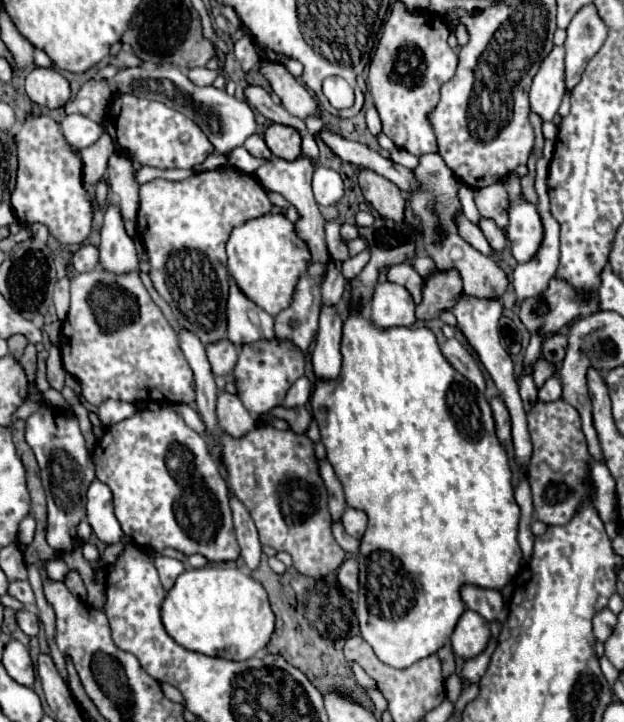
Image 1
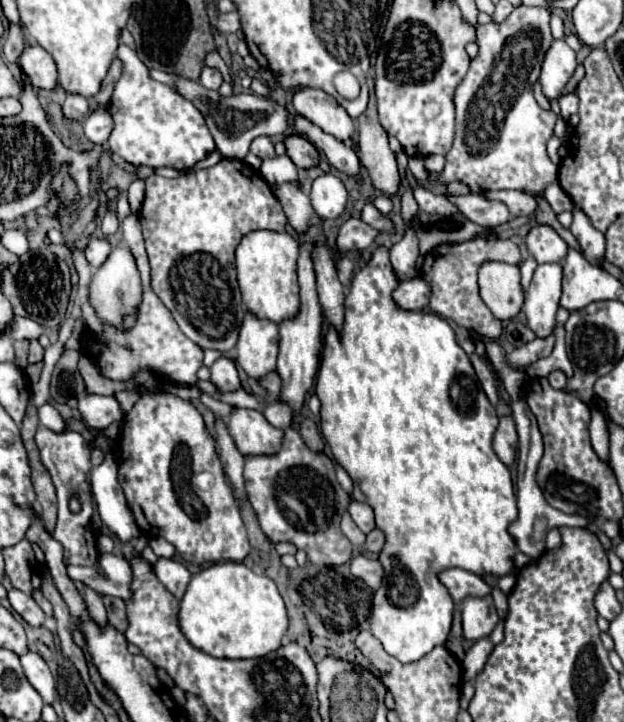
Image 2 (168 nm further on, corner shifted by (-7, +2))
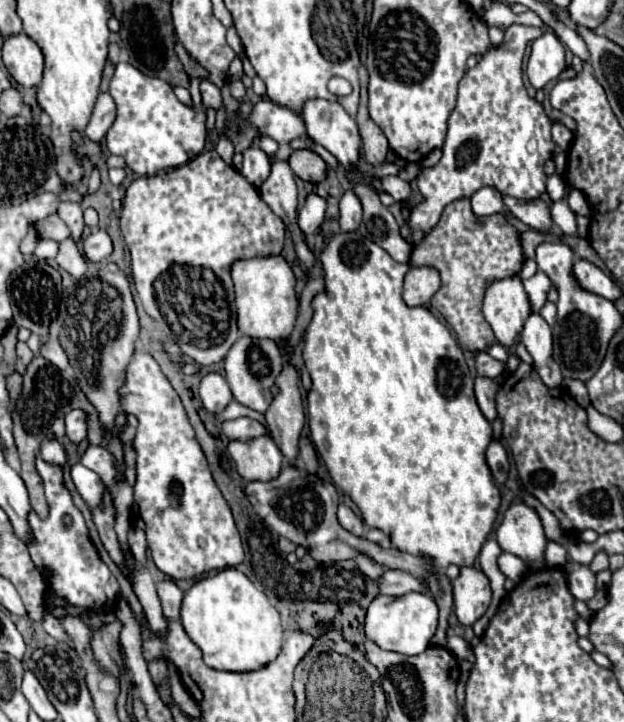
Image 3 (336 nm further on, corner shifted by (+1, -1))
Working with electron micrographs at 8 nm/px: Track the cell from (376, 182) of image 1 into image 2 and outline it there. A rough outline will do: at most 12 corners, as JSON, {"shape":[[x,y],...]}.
{"shape":[[376,97],[358,117],[360,163],[372,185],[396,195],[400,173],[378,121]]}

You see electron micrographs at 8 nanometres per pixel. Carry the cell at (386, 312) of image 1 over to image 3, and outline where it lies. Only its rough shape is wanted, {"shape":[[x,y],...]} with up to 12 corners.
{"shape":[[412,266],[404,278],[404,302],[426,306],[440,288],[432,266]]}

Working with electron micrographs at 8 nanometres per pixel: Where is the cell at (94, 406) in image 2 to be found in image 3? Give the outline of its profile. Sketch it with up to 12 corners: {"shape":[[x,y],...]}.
{"shape":[[72,410],[64,416],[72,444],[86,438],[86,414]]}

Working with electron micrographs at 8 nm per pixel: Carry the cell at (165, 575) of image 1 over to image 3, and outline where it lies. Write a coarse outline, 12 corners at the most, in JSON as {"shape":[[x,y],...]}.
{"shape":[[172,580],[156,586],[168,622],[180,620],[182,590]]}

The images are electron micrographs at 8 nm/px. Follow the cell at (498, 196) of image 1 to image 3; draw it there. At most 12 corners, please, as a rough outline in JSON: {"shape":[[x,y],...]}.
{"shape":[[504,196],[516,218],[534,230],[552,228],[550,208],[540,200]]}

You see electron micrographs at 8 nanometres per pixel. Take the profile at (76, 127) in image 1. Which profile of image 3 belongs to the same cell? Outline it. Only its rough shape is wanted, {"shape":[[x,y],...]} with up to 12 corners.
{"shape":[[100,92],[86,136],[100,142],[114,124],[116,106]]}

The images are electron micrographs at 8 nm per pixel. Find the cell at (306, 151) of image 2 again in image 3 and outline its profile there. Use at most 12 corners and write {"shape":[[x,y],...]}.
{"shape":[[294,150],[292,172],[312,184],[326,178],[326,162],[312,150]]}

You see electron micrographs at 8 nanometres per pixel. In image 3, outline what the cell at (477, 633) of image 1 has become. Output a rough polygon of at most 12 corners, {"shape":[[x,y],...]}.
{"shape":[[460,568],[452,582],[456,616],[472,626],[490,606],[488,576]]}

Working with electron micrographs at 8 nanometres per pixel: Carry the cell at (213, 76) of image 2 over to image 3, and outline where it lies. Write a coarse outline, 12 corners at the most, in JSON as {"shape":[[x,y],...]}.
{"shape":[[212,82],[200,84],[202,104],[220,110],[222,94]]}

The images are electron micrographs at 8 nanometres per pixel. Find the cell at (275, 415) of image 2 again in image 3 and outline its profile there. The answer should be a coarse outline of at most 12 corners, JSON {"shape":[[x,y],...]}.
{"shape":[[252,418],[222,422],[228,440],[250,442],[264,434]]}

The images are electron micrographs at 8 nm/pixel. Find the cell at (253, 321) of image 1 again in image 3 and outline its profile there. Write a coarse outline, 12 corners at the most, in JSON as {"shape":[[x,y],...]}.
{"shape":[[242,336],[226,356],[234,400],[264,414],[282,370],[272,340]]}

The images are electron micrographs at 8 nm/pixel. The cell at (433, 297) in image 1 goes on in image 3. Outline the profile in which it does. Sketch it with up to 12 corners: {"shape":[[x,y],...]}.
{"shape":[[446,206],[412,240],[410,266],[434,266],[430,300],[470,352],[490,348],[490,282],[516,276],[524,252],[504,214]]}

